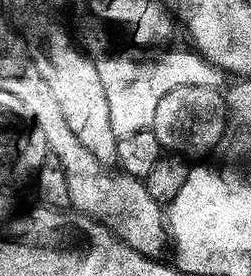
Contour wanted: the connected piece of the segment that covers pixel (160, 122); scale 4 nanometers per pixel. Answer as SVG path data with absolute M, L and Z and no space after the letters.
M184 87L171 89L171 93L159 101L159 110L155 113L151 129L155 137L159 137L162 152L186 161L205 161L217 146L218 150L226 142L228 126L227 99L218 88Z

